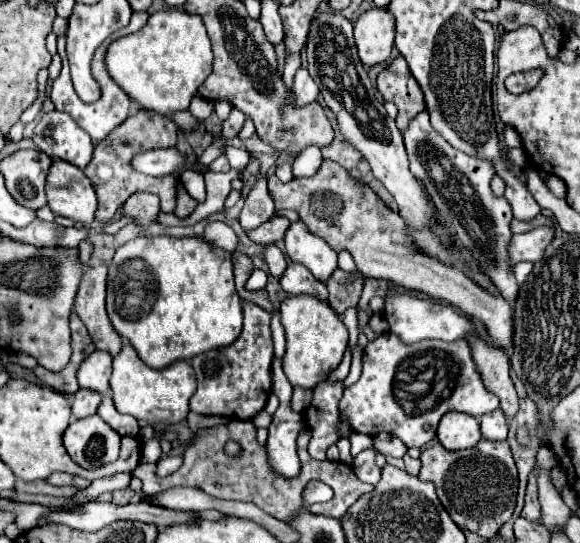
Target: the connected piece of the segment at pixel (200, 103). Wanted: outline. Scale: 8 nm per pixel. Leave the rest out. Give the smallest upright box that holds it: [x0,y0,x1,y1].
[189,94,213,120]

